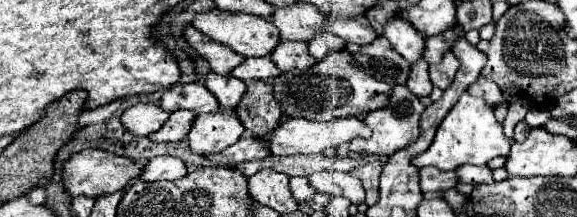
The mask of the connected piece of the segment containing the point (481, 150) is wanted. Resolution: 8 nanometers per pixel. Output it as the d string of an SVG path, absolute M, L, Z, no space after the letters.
M465 92L441 122L433 144L423 154L415 156L413 164L417 168L435 166L439 170L457 170L461 164L483 166L491 158L507 156L507 152L509 152L509 142L503 136L503 126L493 116L493 108L487 106L485 100Z

